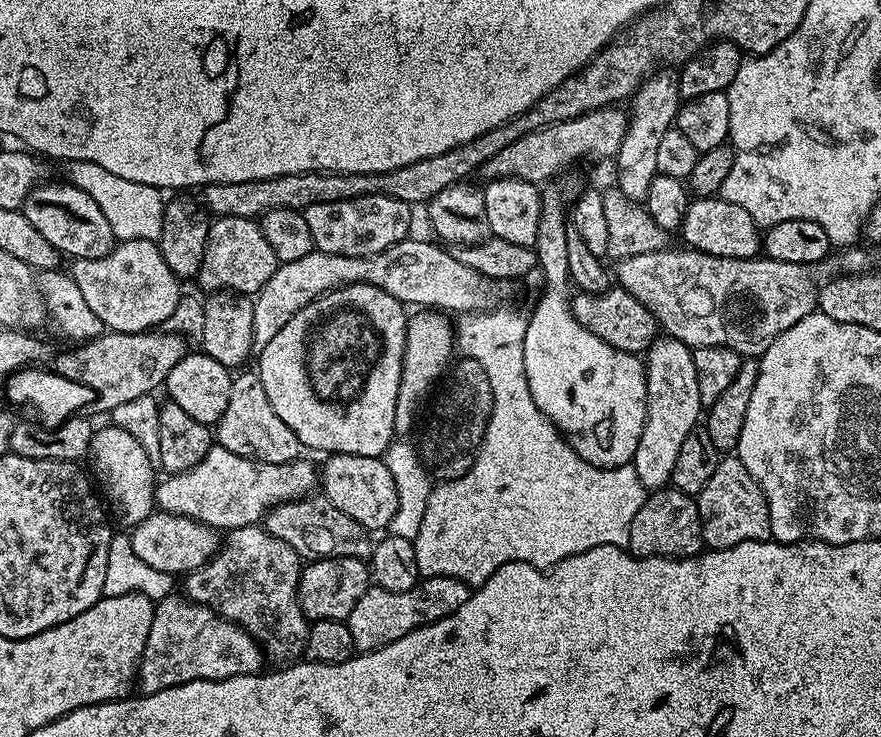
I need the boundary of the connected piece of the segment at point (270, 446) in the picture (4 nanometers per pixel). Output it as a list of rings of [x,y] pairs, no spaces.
[[[240,370],[233,375],[230,402],[226,402],[222,418],[214,425],[215,443],[230,450],[230,454],[267,464],[285,464],[301,459],[302,445],[298,434],[294,434],[294,430],[290,430],[290,426],[278,418],[274,406],[270,406],[270,398],[266,395],[266,386],[262,386],[259,371],[244,371],[248,370]]]

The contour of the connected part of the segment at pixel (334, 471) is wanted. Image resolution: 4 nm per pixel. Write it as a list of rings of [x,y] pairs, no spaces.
[[[341,452],[329,455],[325,460],[328,461],[324,468],[322,464],[318,472],[318,484],[325,498],[334,502],[342,514],[350,514],[350,518],[363,528],[387,529],[398,510],[398,491],[385,461],[379,456],[355,456]]]

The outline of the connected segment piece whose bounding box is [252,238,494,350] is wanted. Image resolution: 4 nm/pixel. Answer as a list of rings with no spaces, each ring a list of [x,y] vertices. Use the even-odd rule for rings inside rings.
[[[409,238],[382,250],[382,254],[346,258],[342,254],[326,254],[315,250],[304,256],[293,256],[277,267],[276,273],[255,293],[254,330],[252,331],[253,349],[259,350],[290,322],[298,310],[310,306],[310,302],[319,300],[325,292],[336,288],[345,288],[347,284],[369,284],[386,290],[405,306],[417,304],[420,310],[439,310],[444,314],[471,314],[487,309],[493,303],[493,281],[482,274],[462,266],[452,256],[451,251],[439,243],[431,244],[428,240]],[[440,247],[440,248],[439,248]],[[492,300],[492,301],[491,301]]]

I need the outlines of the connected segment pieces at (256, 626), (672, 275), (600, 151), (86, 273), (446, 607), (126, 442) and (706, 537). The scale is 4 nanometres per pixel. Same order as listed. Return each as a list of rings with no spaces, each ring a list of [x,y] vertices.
[[[263,527],[233,528],[223,537],[219,552],[201,566],[183,577],[183,595],[195,604],[217,612],[224,620],[245,628],[260,645],[269,661],[296,662],[304,655],[310,621],[298,602],[298,582],[302,558],[282,538],[274,538]]]
[[[695,250],[672,251],[634,254],[634,258],[619,261],[615,265],[616,272],[614,268],[614,280],[656,315],[659,327],[667,335],[681,340],[690,349],[722,346],[734,350],[741,358],[759,358],[778,334],[790,330],[794,322],[802,322],[802,318],[817,311],[818,279],[809,265],[767,258],[722,258]]]
[[[623,107],[599,108],[587,116],[575,116],[572,120],[547,124],[544,128],[535,128],[518,138],[506,150],[498,150],[494,158],[484,163],[482,175],[485,181],[494,180],[525,180],[537,186],[549,183],[559,172],[567,170],[571,164],[584,160],[589,156],[592,160],[611,161],[618,154],[623,139],[628,133],[630,119]]]
[[[153,240],[121,241],[104,258],[75,260],[71,266],[70,275],[82,298],[109,331],[138,333],[155,329],[178,306],[180,282]]]
[[[429,576],[402,593],[392,593],[377,586],[369,587],[368,592],[358,598],[346,621],[355,651],[373,652],[422,626],[438,622],[454,614],[454,610],[466,602],[469,594],[469,585],[453,576]]]
[[[116,425],[107,427],[93,433],[88,453],[92,460],[91,471],[113,519],[126,528],[133,528],[155,509],[154,465],[136,438]]]
[[[738,458],[721,459],[710,482],[695,497],[701,516],[701,538],[709,549],[729,548],[751,540],[771,540],[770,510],[758,482]]]

